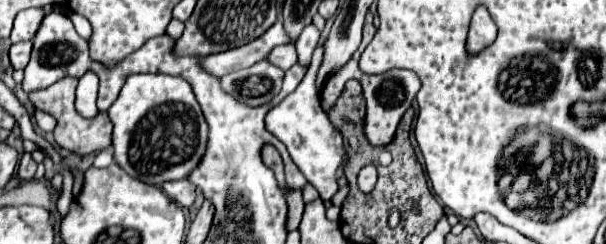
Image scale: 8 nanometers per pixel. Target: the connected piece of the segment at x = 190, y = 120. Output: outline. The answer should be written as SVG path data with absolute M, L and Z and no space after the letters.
M132 74L108 108L114 124L114 162L132 178L162 188L162 182L184 180L202 162L208 126L190 84L178 76Z

